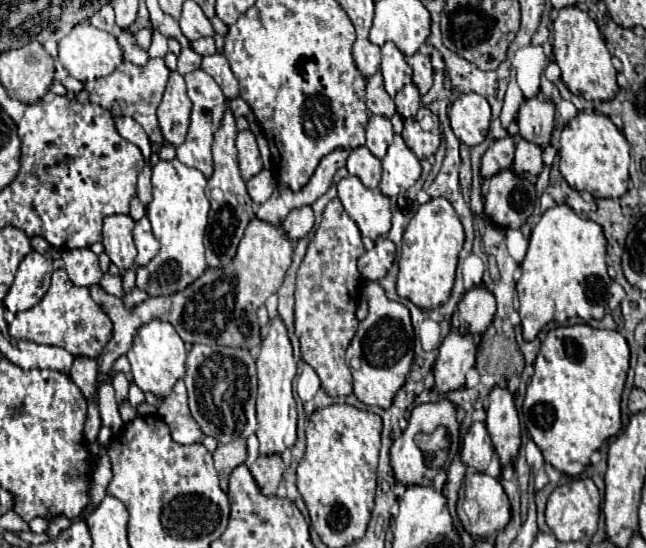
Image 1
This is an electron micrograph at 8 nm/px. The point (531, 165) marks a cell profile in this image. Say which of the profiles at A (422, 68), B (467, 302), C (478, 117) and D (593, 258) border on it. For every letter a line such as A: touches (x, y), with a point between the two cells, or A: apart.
A: apart
B: apart
C: apart
D: apart

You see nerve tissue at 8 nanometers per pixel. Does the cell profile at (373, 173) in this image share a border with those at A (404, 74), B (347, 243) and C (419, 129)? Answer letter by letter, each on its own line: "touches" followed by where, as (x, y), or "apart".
A: apart
B: apart
C: apart

